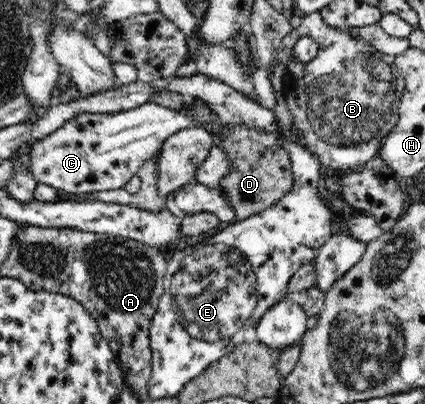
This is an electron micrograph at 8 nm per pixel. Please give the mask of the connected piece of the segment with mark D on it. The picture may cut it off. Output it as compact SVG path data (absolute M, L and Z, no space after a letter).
M231 123L217 136L216 145L227 157L227 172L218 180L217 187L224 192L227 204L235 213L236 222L266 211L288 191L292 191L289 153L281 146L274 132L244 123Z

